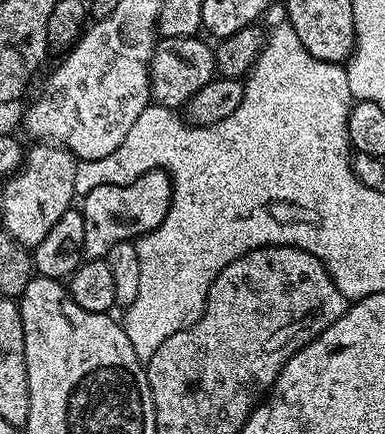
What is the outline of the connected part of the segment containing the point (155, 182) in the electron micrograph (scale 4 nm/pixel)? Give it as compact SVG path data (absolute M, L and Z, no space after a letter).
M156 169L131 184L97 185L97 189L82 196L81 203L85 221L83 254L87 259L101 259L113 245L134 241L161 225L171 204L171 177L166 171Z

